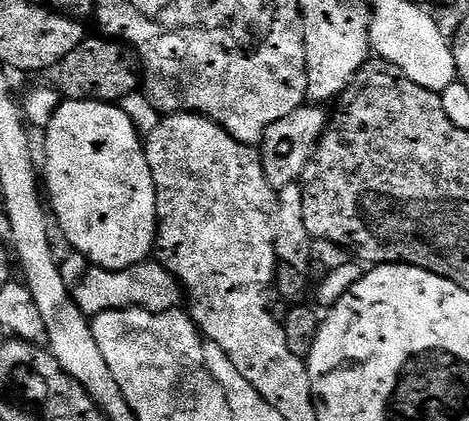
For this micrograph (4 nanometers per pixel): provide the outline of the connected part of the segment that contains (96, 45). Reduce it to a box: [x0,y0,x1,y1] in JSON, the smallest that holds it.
[47,35,142,103]

